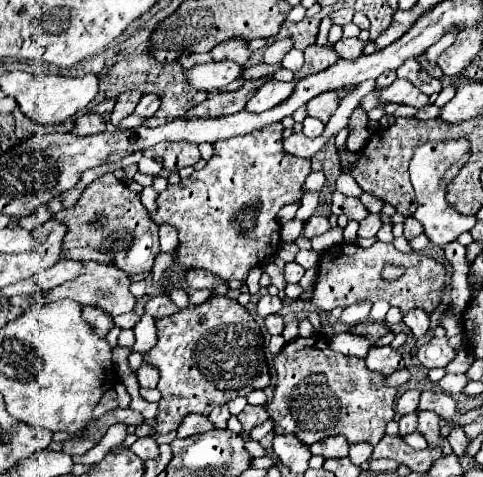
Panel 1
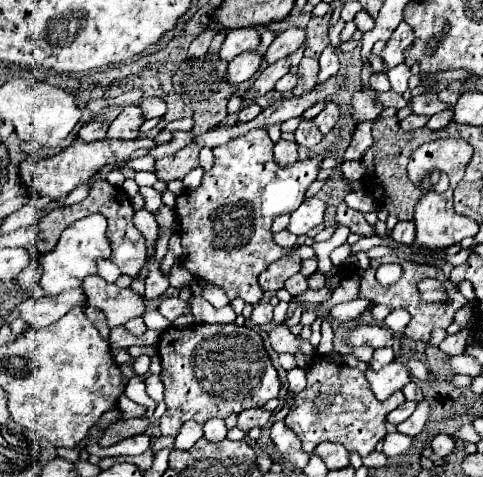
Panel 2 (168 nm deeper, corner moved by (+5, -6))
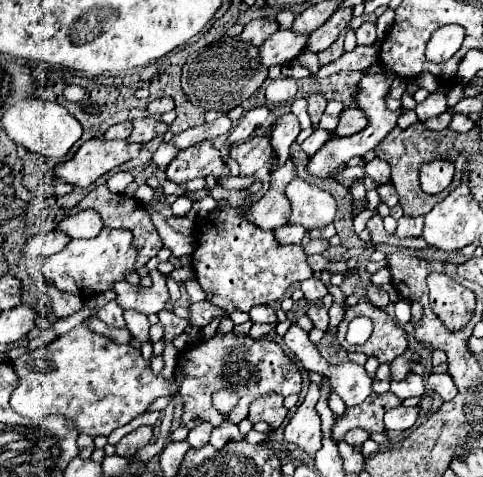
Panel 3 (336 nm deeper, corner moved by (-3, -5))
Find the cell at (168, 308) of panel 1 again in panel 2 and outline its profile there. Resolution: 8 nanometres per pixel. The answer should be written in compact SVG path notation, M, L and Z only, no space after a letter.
M164 298L158 306L158 312L168 320L168 322L174 322L178 316L184 316L184 314L190 314L190 306L188 302L180 300L180 298Z

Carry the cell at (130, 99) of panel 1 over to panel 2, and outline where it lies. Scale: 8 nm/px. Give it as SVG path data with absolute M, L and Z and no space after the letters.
M126 106L126 108L122 108L120 116L110 124L108 138L134 140L140 136L142 122L144 122L144 118L142 118L140 106Z

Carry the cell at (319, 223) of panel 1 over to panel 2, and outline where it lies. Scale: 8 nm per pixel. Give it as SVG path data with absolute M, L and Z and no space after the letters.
M306 198L300 208L296 208L292 214L290 214L290 224L288 224L288 232L296 234L296 236L302 236L306 234L310 228L322 224L322 218L324 218L324 210L326 210L326 204L320 200L320 198Z

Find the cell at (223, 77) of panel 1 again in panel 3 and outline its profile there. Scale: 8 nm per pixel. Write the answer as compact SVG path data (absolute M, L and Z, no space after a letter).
M278 29L274 35L270 35L262 47L260 47L260 63L266 67L272 65L284 65L290 63L302 49L306 43L306 35L296 35L294 31L286 31L286 29Z

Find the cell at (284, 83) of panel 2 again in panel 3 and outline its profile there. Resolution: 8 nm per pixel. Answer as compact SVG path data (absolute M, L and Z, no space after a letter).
M357 46L354 51L345 52L336 61L322 66L319 71L311 75L313 80L328 77L341 70L364 71L377 61L377 52L370 46Z

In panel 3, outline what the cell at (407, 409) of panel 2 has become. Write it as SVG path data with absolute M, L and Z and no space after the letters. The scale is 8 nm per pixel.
M396 407L384 415L384 425L386 429L392 431L406 431L410 429L418 419L418 407Z

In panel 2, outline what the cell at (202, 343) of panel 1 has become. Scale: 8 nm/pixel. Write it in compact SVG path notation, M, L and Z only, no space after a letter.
M192 324L188 328L170 326L158 344L158 354L162 358L162 382L164 382L164 402L168 410L160 418L162 436L178 436L180 428L188 420L196 420L204 424L210 418L228 418L230 414L238 414L246 408L264 406L268 400L278 398L280 378L276 368L272 366L268 352L262 344L260 334L248 326L236 324Z

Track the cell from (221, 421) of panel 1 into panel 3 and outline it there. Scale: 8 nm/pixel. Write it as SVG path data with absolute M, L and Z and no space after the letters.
M222 423L220 427L214 427L214 431L210 435L210 445L220 449L230 441L240 441L240 439L244 439L244 435L238 431L238 427L234 423Z

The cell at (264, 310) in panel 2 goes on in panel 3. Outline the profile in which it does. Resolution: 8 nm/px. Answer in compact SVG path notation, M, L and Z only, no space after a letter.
M270 305L252 307L250 319L252 319L254 323L276 323L276 311L274 311L274 307L270 307Z

